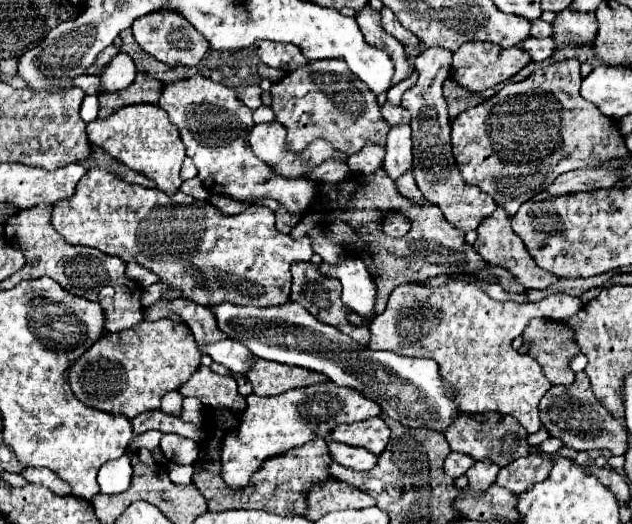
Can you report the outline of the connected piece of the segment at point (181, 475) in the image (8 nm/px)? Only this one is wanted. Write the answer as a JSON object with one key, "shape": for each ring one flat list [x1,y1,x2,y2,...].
{"shape":[[174,462,168,464,168,476,174,484,192,484,192,472,194,472,192,466,180,466]]}

